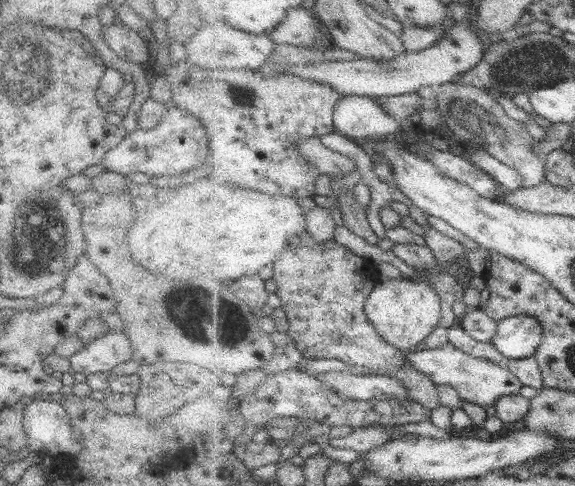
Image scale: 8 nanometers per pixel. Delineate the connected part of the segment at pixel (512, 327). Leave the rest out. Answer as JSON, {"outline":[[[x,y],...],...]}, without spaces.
{"outline":[[[517,316],[500,322],[500,330],[494,342],[511,359],[535,357],[546,338],[546,328],[535,316]]]}

